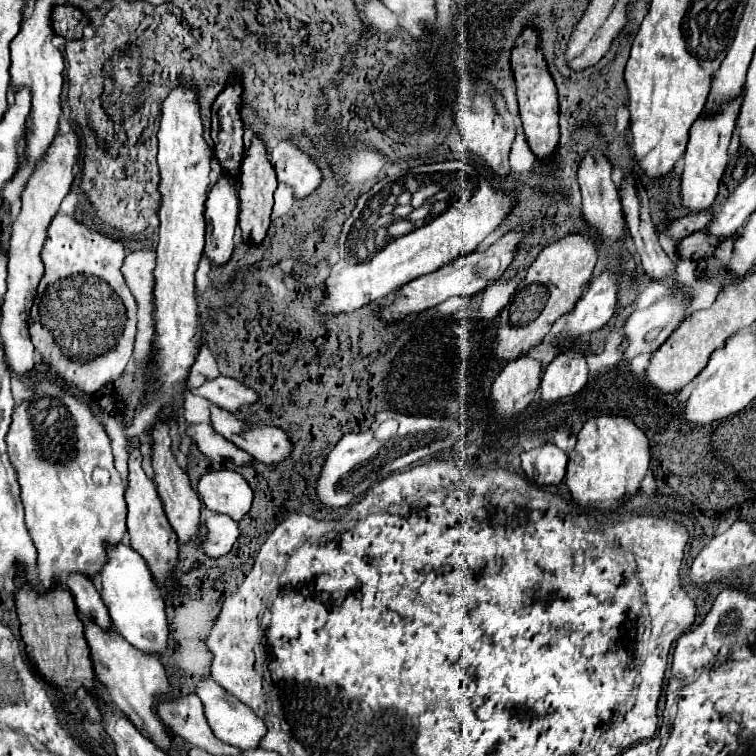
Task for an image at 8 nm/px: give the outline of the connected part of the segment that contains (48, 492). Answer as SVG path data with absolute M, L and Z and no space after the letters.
M47 379L37 383L33 393L31 399L23 399L13 411L13 423L7 433L7 451L19 475L25 523L39 553L39 581L45 589L51 589L63 585L61 579L73 571L87 573L89 577L97 575L105 561L105 543L119 543L127 531L127 507L123 499L125 487L113 465L111 441L89 405L77 395L63 393L55 381Z

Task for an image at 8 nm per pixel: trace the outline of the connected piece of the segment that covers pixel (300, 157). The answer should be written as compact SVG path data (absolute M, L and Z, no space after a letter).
M283 139L269 153L269 159L277 171L279 183L287 183L293 187L295 199L307 197L323 181L323 173L317 161L289 139Z

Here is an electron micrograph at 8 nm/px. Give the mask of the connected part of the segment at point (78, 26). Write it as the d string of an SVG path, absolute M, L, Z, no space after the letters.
M57 5L53 9L53 29L67 41L83 37L83 29L89 25L89 17L73 5Z

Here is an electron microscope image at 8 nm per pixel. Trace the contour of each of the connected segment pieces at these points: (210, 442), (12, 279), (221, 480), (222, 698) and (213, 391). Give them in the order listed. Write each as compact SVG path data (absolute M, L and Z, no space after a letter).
M197 423L197 425L189 425L185 429L185 435L197 445L197 449L213 459L213 461L223 461L223 459L231 459L235 465L243 465L253 461L251 455L247 455L245 451L241 451L239 447L235 447L233 443L229 443L227 439L221 439L221 435L215 435L215 431L209 427L209 423Z
M57 131L55 139L51 141L49 149L45 151L43 159L35 167L33 175L29 177L25 191L23 191L23 207L19 215L13 221L13 233L11 233L11 243L9 243L9 291L5 293L5 303L3 303L3 319L1 319L1 337L3 337L3 349L5 349L5 359L9 363L9 369L23 375L33 367L33 343L29 339L27 331L27 319L29 319L29 309L33 305L37 285L43 277L43 263L41 263L41 249L47 237L47 227L55 213L59 211L61 201L69 193L75 173L73 167L79 163L81 157L81 139L75 131L61 133Z
M229 469L203 475L197 483L197 493L209 511L229 515L231 519L237 517L237 521L249 513L253 501L253 491L247 481Z
M203 677L203 679L195 685L195 693L197 693L197 697L203 701L205 717L207 717L209 727L213 729L213 733L215 733L221 741L225 741L225 743L229 743L229 745L233 745L233 747L239 747L239 749L243 749L243 751L245 751L245 749L253 749L253 747L259 745L259 741L261 741L261 737L265 735L267 727L265 727L265 723L259 723L259 721L255 719L253 711L251 711L247 705L239 703L239 699L235 699L233 695L229 695L229 693L227 693L223 687L219 687L211 677Z
M219 375L217 379L205 381L199 389L191 389L191 393L227 411L237 411L241 405L253 403L253 399L257 397L257 393L249 391L249 387L245 387L243 383L223 375Z

